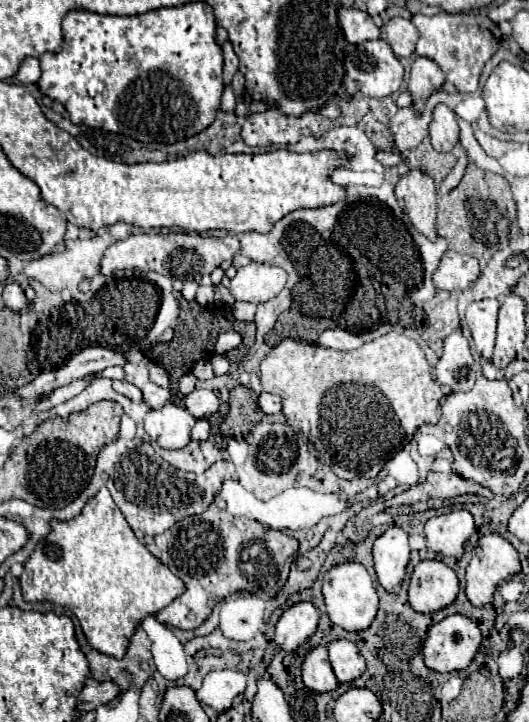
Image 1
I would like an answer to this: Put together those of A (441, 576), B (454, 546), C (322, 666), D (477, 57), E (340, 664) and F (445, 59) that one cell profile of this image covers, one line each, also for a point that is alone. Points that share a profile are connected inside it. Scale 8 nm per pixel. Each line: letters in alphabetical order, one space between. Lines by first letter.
A
B
C
D F
E

